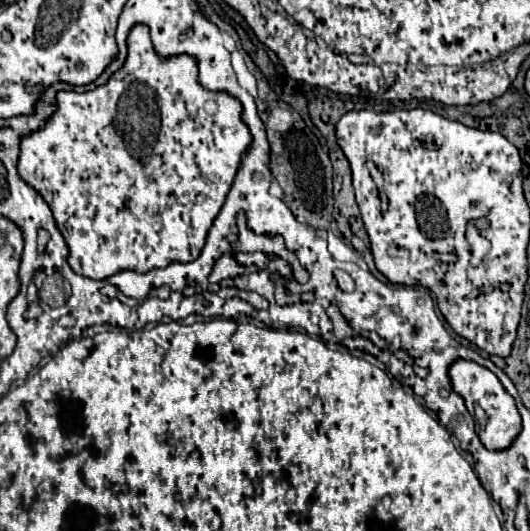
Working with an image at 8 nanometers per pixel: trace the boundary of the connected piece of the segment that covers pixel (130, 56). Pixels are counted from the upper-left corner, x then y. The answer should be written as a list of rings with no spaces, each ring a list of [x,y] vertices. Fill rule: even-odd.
[[[135,25],[129,31],[127,37],[127,59],[119,71],[115,71],[105,85],[95,87],[93,91],[85,93],[75,93],[75,91],[59,91],[55,95],[57,99],[57,109],[55,113],[45,121],[43,127],[37,131],[31,131],[29,135],[21,137],[21,155],[19,155],[19,165],[17,171],[25,183],[29,183],[35,191],[41,193],[41,197],[47,201],[47,205],[53,211],[55,223],[61,231],[61,235],[67,241],[69,247],[69,265],[75,273],[83,277],[91,277],[97,281],[103,281],[119,271],[137,271],[137,273],[147,273],[157,267],[167,267],[173,261],[189,263],[195,261],[201,255],[201,249],[205,245],[207,233],[213,225],[213,219],[221,211],[225,197],[233,185],[233,179],[237,175],[237,169],[241,167],[241,159],[245,151],[251,145],[251,131],[241,119],[243,107],[241,103],[229,95],[227,91],[207,91],[199,85],[197,79],[197,59],[191,55],[173,55],[173,57],[161,57],[153,49],[151,37],[149,37],[149,27],[147,25]]]

